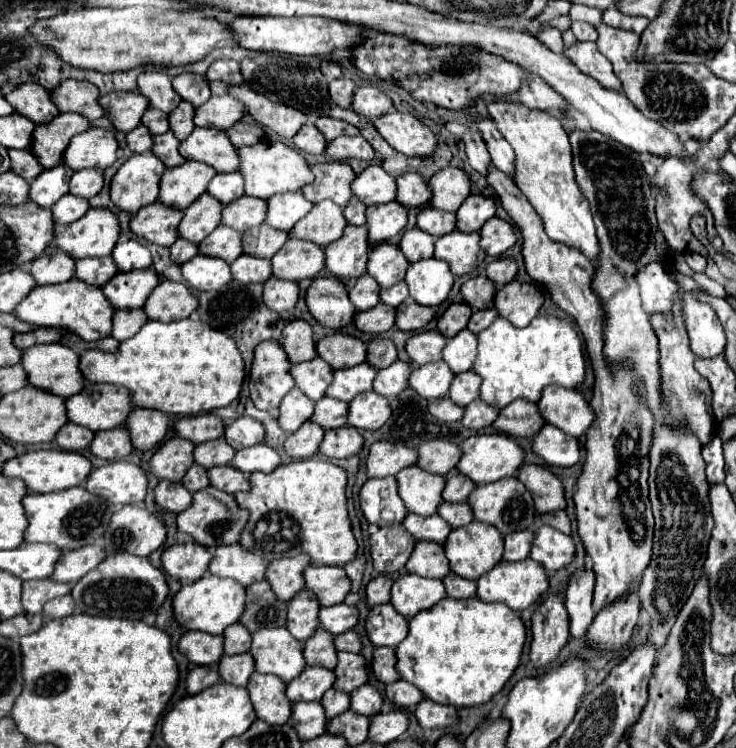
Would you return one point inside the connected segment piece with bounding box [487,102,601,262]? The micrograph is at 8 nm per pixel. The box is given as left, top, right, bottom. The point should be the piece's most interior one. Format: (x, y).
(545, 175)

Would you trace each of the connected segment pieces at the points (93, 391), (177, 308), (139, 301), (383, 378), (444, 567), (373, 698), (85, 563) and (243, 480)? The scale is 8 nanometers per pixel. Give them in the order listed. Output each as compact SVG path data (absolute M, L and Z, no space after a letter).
M103 384L103 390L89 386L83 392L69 396L65 408L69 422L97 432L123 426L131 412L131 398L123 386Z
M161 282L157 290L151 294L143 310L149 320L157 322L173 322L189 318L189 314L197 308L197 298L185 284L179 282Z
M131 270L117 272L105 286L101 286L107 300L115 310L133 310L141 308L153 288L159 284L159 278L151 270Z
M397 360L391 366L377 372L377 378L373 380L373 390L385 398L397 398L397 394L407 386L409 374L409 364Z
M417 542L407 562L407 572L425 578L443 578L449 572L449 562L443 554L443 546L437 542Z
M369 684L359 686L349 696L351 696L351 704L349 704L351 710L357 714L363 714L363 716L373 716L373 714L377 714L375 710L381 710L381 706L383 706L383 696Z
M99 544L65 552L57 560L57 566L55 566L53 574L49 576L49 580L65 582L65 584L73 586L73 584L77 584L79 578L83 578L87 572L91 572L103 558L105 558L105 552Z
M217 466L217 468L207 470L207 474L209 474L211 486L215 486L223 492L235 494L235 492L247 492L249 490L247 474L231 468L231 466Z

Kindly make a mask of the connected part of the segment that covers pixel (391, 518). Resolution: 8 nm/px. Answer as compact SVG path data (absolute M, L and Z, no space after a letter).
M395 476L369 478L359 490L359 506L367 522L377 526L399 524L407 516L407 508L397 494Z

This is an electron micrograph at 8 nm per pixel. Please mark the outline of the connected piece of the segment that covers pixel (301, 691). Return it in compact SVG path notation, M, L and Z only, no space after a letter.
M305 666L305 670L287 682L287 698L291 702L301 702L301 700L321 700L325 690L329 690L335 682L333 670L321 668L321 666Z

